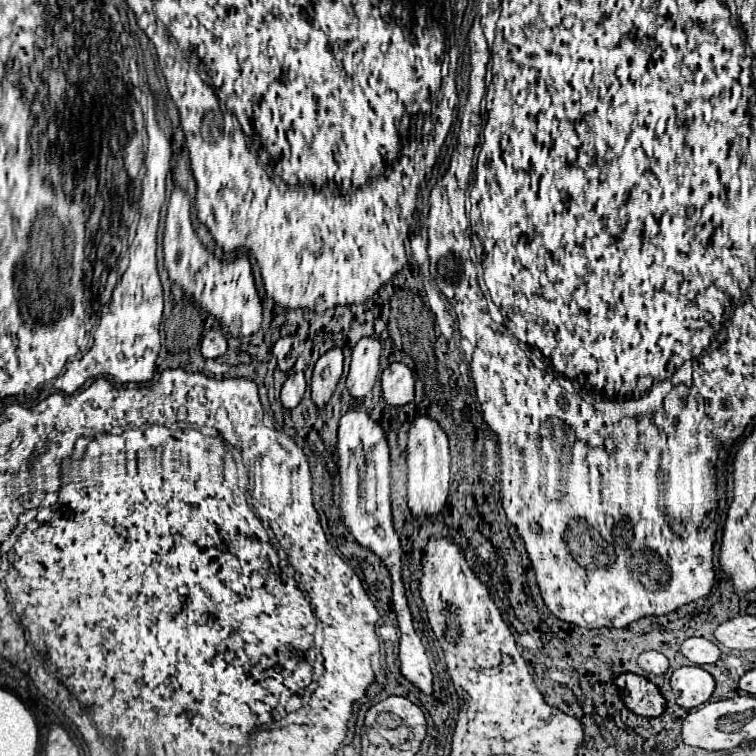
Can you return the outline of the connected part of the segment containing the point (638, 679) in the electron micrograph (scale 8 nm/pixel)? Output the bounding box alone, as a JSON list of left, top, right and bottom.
[615,674,665,718]

